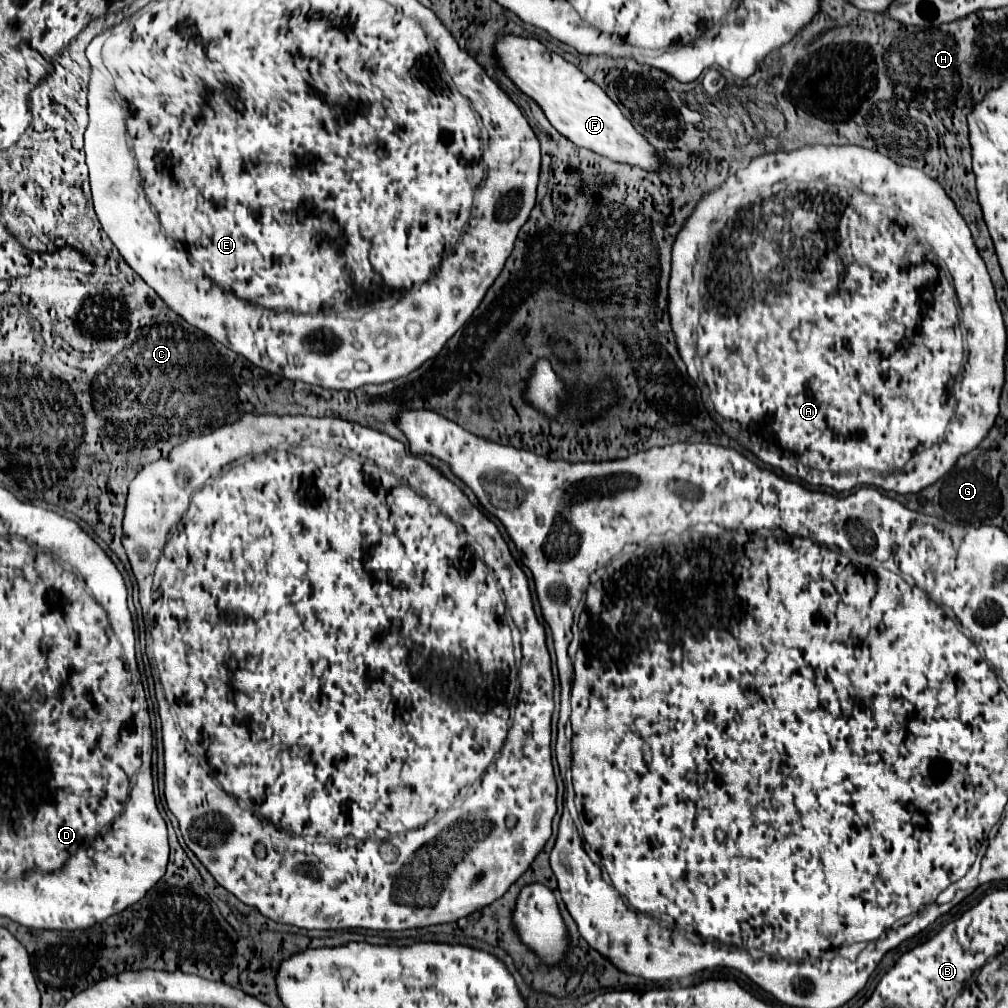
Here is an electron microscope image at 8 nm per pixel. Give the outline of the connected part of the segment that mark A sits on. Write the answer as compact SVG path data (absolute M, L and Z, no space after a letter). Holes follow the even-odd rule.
M803 145L801 149L793 149L789 153L785 153L785 151L763 153L759 157L753 157L747 167L743 167L737 173L729 175L727 181L717 185L713 191L703 193L701 199L697 201L695 209L691 211L691 215L685 219L685 223L679 229L677 239L673 243L671 279L669 279L669 297L667 299L669 299L669 317L671 317L671 329L675 333L675 343L677 343L677 349L679 349L679 355L681 355L683 363L689 369L689 375L703 377L703 383L707 383L707 387L711 391L709 397L711 397L715 413L721 415L723 419L731 421L733 429L739 433L739 443L745 449L749 449L751 453L755 453L755 457L759 457L761 461L773 465L775 469L781 469L785 475L803 477L803 471L805 471L805 475L807 475L805 479L809 479L813 483L813 479L815 479L813 473L815 471L831 473L831 477L827 477L827 483L825 483L825 479L815 481L815 483L829 485L829 479L835 479L833 481L833 489L835 491L847 491L847 489L853 489L853 487L857 487L861 483L861 485L875 485L879 489L895 491L895 493L901 493L901 495L905 495L905 493L919 493L921 489L933 485L945 473L949 473L955 467L955 463L957 463L957 459L961 455L965 455L965 453L973 451L975 447L979 447L979 443L987 437L987 433L991 431L991 427L995 425L995 419L999 415L999 397L1001 397L1001 389L1003 389L1003 383L1005 383L1007 333L1005 333L1005 323L1003 323L1003 317L1001 317L1001 309L999 309L997 299L995 299L995 289L993 289L991 277L987 273L987 267L985 267L985 263L983 263L975 243L973 243L971 231L969 231L965 219L959 215L953 199L943 191L943 187L935 179L925 175L921 169L899 165L889 155L883 155L883 153L875 151L875 149L867 149L867 147L859 147L859 145ZM941 259L947 263L947 269L949 269L949 275L951 275L953 283L947 279L947 271L943 271L939 267ZM781 459L793 461L793 465L797 463L801 467L783 467Z

